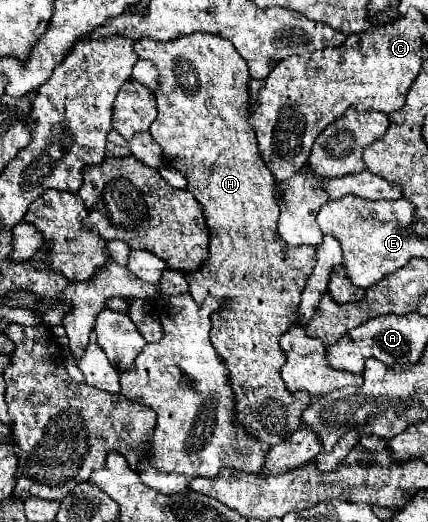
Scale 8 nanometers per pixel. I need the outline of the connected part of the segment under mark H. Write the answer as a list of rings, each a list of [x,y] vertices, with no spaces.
[[[194,33],[194,35],[188,35],[188,37],[182,37],[182,39],[174,39],[170,43],[158,43],[154,39],[140,39],[138,41],[138,57],[140,59],[148,59],[152,61],[156,67],[158,67],[158,73],[160,73],[160,87],[156,91],[156,101],[158,101],[158,117],[156,121],[150,125],[150,133],[154,137],[154,141],[162,147],[162,155],[166,159],[166,163],[174,169],[178,169],[186,179],[188,179],[188,185],[186,189],[194,195],[194,199],[202,205],[204,209],[204,217],[206,217],[206,225],[210,229],[210,257],[202,263],[202,267],[198,271],[192,271],[192,273],[186,273],[186,279],[190,283],[190,295],[200,303],[204,301],[206,297],[212,297],[216,301],[224,301],[224,307],[212,315],[212,331],[210,331],[210,339],[212,339],[212,345],[216,349],[216,353],[220,353],[220,357],[224,359],[228,371],[230,371],[230,381],[232,381],[232,389],[234,389],[234,395],[236,395],[236,409],[238,409],[238,419],[242,419],[244,427],[248,429],[250,435],[254,435],[254,439],[262,441],[262,443],[268,443],[268,445],[276,445],[276,443],[282,443],[286,441],[302,423],[302,411],[310,405],[310,395],[306,393],[290,393],[286,389],[286,385],[282,383],[282,377],[280,377],[280,369],[282,369],[282,363],[286,361],[286,357],[282,355],[282,349],[280,349],[280,335],[286,333],[296,321],[298,321],[298,305],[300,305],[300,295],[302,295],[302,289],[306,285],[306,279],[310,275],[310,267],[314,267],[314,249],[312,247],[290,247],[284,239],[280,239],[278,231],[276,231],[276,223],[278,223],[278,215],[280,215],[280,209],[278,209],[278,203],[274,199],[274,187],[276,187],[276,181],[274,181],[274,175],[270,173],[270,169],[266,167],[266,163],[262,161],[262,155],[260,155],[260,149],[258,149],[258,141],[256,141],[256,135],[252,131],[252,125],[248,123],[248,117],[250,117],[250,95],[248,95],[248,81],[250,81],[250,75],[248,75],[248,65],[246,61],[238,55],[238,51],[234,51],[234,45],[222,37],[216,37],[216,35],[206,35],[206,33]]]

